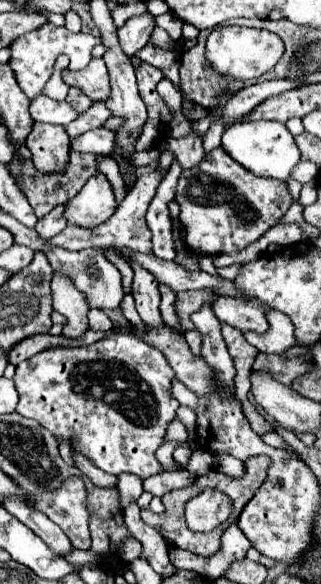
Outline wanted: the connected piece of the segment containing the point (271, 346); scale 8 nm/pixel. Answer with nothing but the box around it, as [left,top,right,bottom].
[249,311,295,353]

